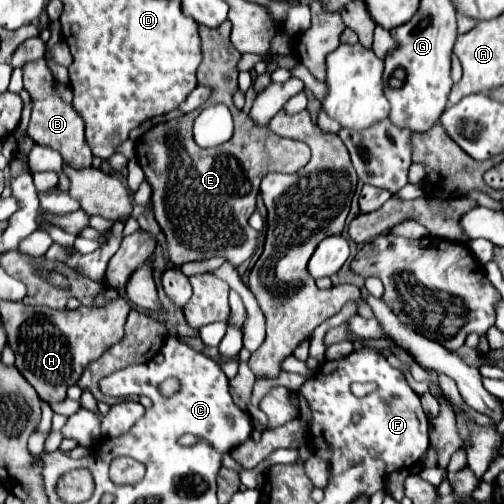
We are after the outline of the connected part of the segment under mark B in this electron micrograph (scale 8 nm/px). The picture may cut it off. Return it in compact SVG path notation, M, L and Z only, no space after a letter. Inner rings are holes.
M39 59L37 63L29 63L23 67L23 83L25 89L29 91L31 99L33 99L33 109L31 109L31 121L29 121L29 129L27 135L29 139L33 139L39 145L47 145L53 147L61 153L61 157L71 163L73 167L89 167L91 165L91 149L85 143L85 135L83 135L83 119L81 115L73 109L73 105L65 103L55 87L55 77L51 73L51 69L47 67L45 59Z

